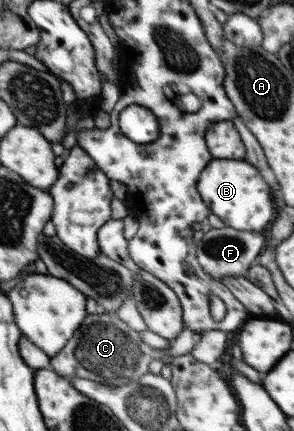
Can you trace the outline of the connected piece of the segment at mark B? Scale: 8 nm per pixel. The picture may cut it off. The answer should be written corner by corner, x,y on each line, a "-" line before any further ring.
210,160
201,170
197,181
198,194
214,216
218,216
225,227
236,231
257,233
272,220
272,202
266,182
260,178
256,168
242,160

